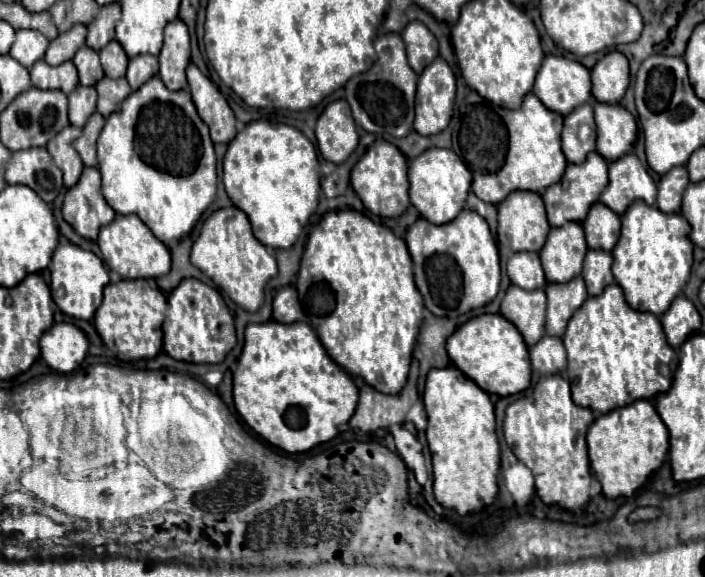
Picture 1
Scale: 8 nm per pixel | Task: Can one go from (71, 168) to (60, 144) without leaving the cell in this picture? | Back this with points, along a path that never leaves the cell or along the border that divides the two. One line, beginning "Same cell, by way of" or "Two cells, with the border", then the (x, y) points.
Same cell, by way of (67, 157)

